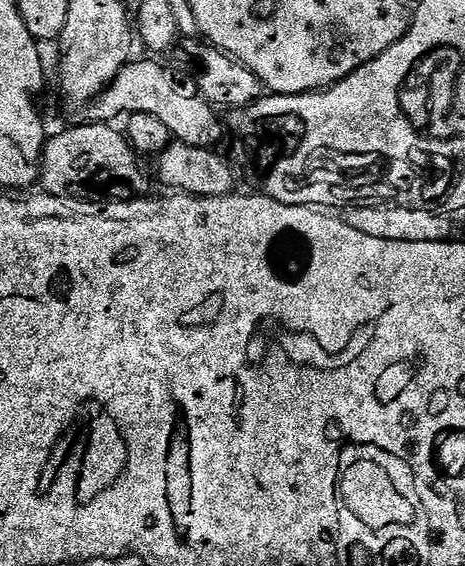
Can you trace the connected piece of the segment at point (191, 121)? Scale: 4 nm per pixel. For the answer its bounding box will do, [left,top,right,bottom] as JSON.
[91,59,220,148]

